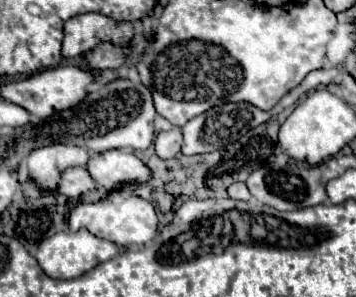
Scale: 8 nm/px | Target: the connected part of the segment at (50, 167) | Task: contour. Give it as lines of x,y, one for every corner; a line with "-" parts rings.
51,145
47,149
37,149
27,155
27,179
31,179
45,195
59,195
57,187
61,175
69,167
87,165
89,153
73,145

